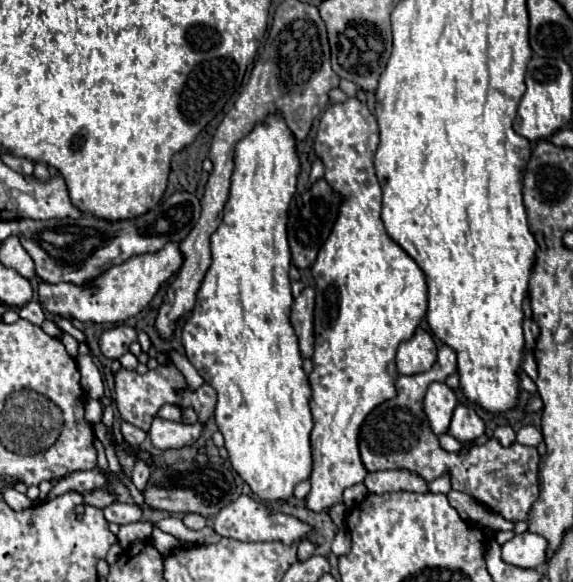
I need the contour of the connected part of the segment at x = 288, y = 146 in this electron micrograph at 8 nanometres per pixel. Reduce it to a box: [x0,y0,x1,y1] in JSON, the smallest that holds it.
[183,113,313,501]

